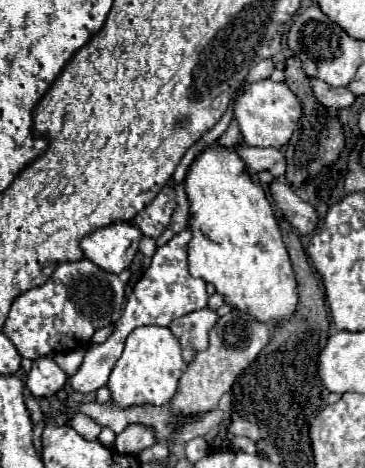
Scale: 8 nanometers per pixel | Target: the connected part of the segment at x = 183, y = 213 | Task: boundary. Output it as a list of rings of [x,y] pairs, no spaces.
[[[183,182],[177,186],[177,208],[171,216],[171,224],[163,230],[163,234],[157,238],[157,246],[163,246],[167,240],[171,240],[177,232],[187,228],[187,214],[189,214],[189,200],[183,190]]]

